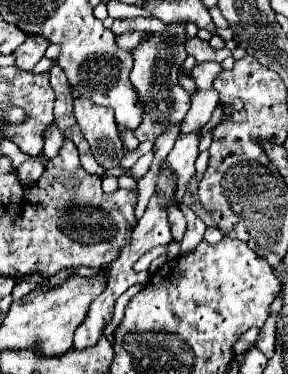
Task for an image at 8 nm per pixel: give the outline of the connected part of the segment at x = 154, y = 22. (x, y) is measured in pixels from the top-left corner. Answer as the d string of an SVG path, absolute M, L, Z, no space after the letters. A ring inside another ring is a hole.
M132 17L132 19L118 19L114 21L112 25L112 33L114 35L120 35L124 31L158 31L158 29L164 29L166 23L162 23L160 19L156 17Z

